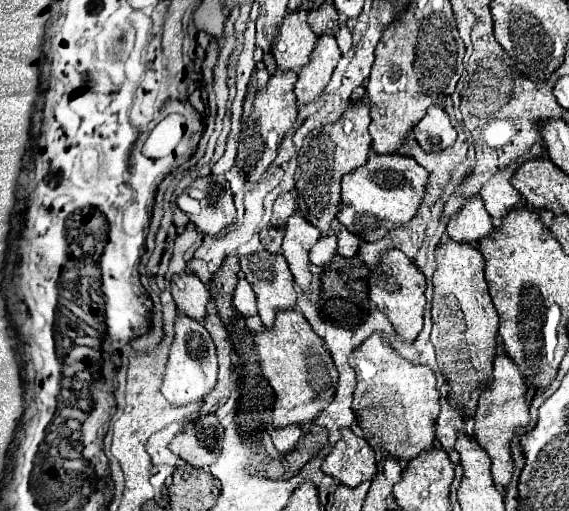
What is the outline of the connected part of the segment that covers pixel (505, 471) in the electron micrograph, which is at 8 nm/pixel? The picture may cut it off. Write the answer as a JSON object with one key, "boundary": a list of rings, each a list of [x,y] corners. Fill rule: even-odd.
{"boundary":[[[498,348],[496,360],[494,360],[494,382],[488,392],[482,392],[478,410],[476,410],[476,426],[474,426],[474,436],[480,448],[484,448],[492,460],[492,476],[494,484],[498,488],[508,490],[514,474],[514,462],[510,454],[510,440],[514,438],[516,430],[526,428],[530,422],[528,416],[528,402],[526,402],[526,386],[524,380],[516,368],[516,364],[506,356],[502,348]]]}

